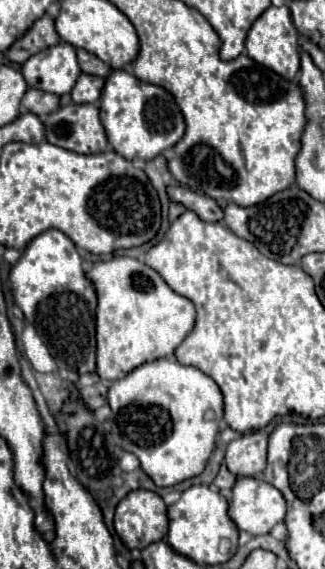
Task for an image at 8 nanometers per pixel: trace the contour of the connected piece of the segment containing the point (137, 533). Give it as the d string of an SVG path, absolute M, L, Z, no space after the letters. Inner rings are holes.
M151 490L129 492L115 510L115 530L129 550L163 540L169 528L167 506Z

